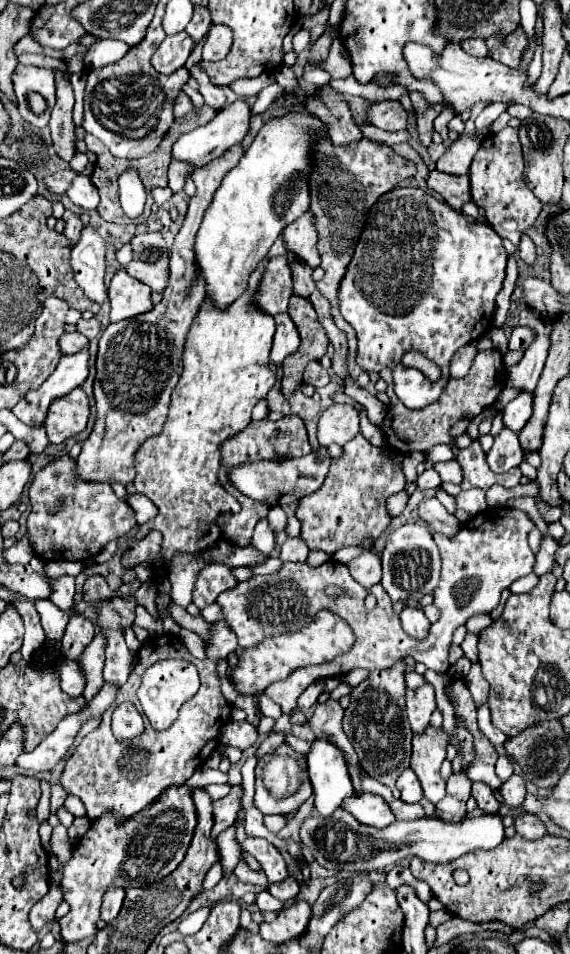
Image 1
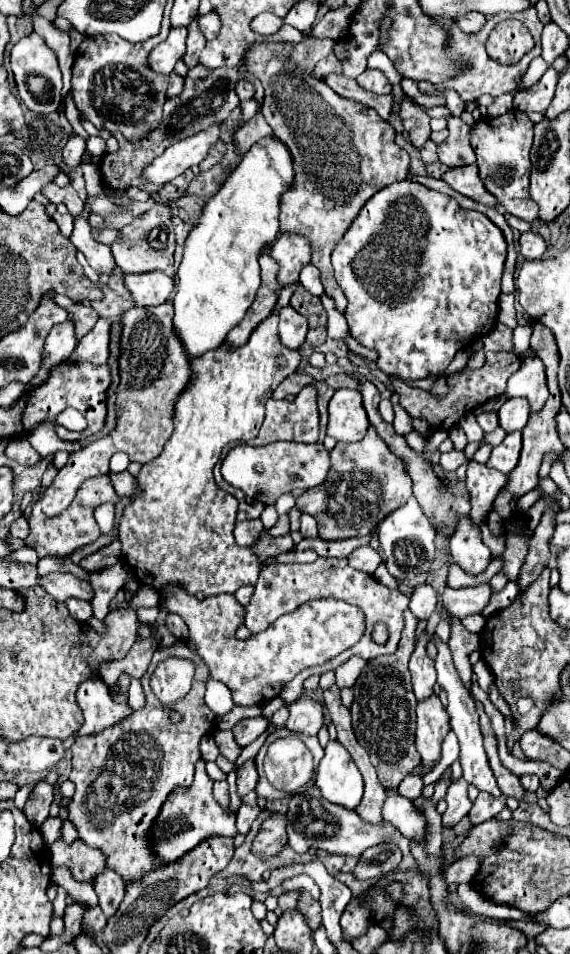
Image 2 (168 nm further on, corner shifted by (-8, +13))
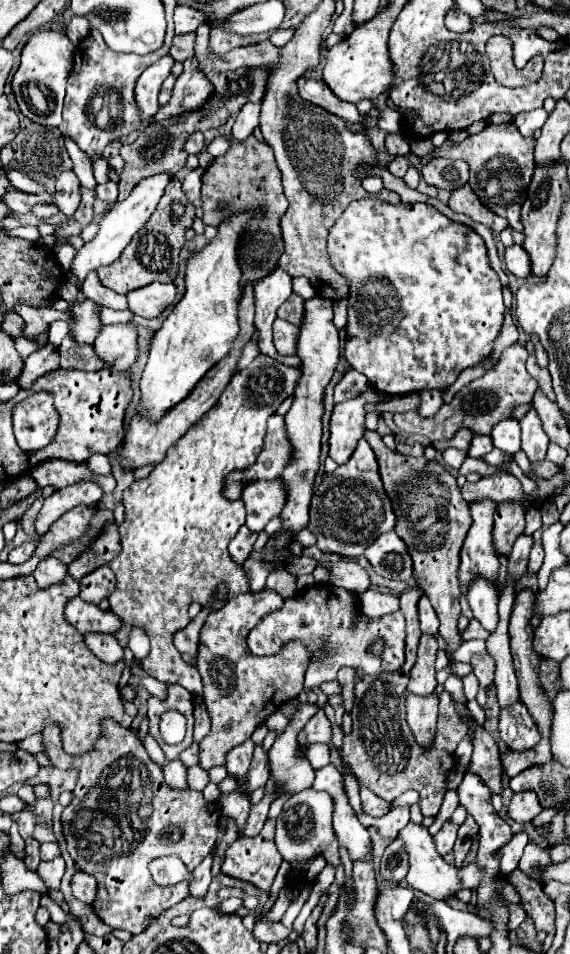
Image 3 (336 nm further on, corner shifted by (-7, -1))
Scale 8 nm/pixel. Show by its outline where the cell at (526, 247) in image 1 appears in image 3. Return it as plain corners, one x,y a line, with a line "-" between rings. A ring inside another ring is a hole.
512,244
504,254
506,270
518,278
530,278
530,256
520,248
520,244

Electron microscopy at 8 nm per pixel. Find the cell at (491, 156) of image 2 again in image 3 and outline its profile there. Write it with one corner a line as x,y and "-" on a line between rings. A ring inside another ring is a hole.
488,124
482,132
468,136
464,142
444,142
444,146
436,148
430,138
412,138
410,140
410,152
418,158
424,156
442,156
442,158
462,158
470,166
470,186
480,198
480,202
496,212
498,216
504,216
512,230
522,232
520,222
520,208
526,200
528,184
532,180
534,172
534,138
526,138
518,132
516,124
500,124
492,126

